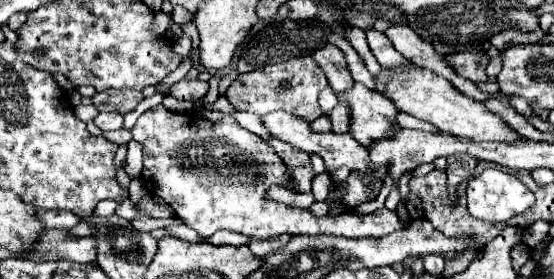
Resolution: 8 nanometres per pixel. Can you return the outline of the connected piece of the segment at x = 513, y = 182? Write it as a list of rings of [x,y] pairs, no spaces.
[[[484,169],[478,177],[468,181],[466,193],[468,193],[470,215],[480,221],[492,221],[492,223],[508,221],[510,217],[530,209],[534,203],[534,193],[528,187],[524,187],[514,175],[508,175],[500,169]]]

